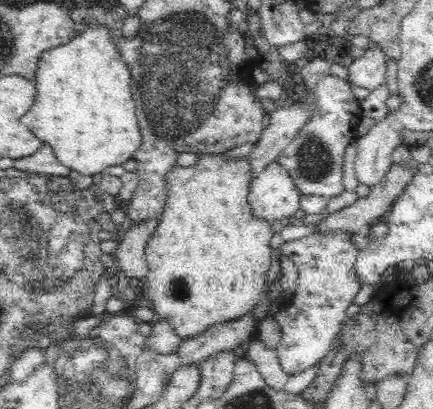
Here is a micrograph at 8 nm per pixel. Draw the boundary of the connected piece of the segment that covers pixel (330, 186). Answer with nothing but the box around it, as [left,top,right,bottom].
[277,75,362,200]

